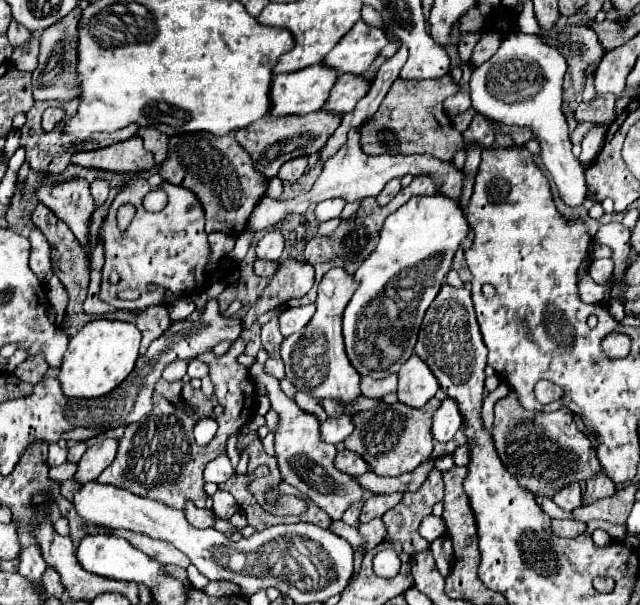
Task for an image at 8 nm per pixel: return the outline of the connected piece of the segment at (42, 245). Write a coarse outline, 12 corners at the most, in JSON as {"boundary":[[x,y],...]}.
{"boundary":[[38,228],[30,230],[30,268],[46,284],[52,276],[50,248]]}

